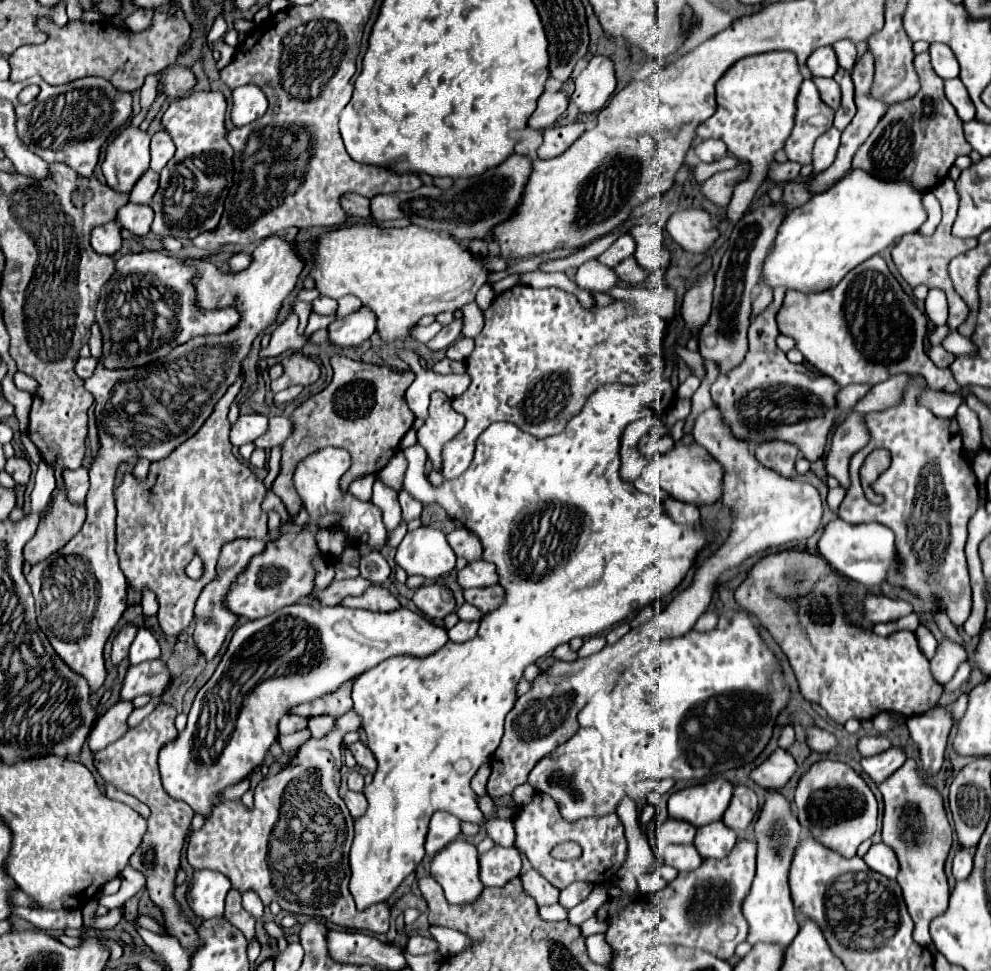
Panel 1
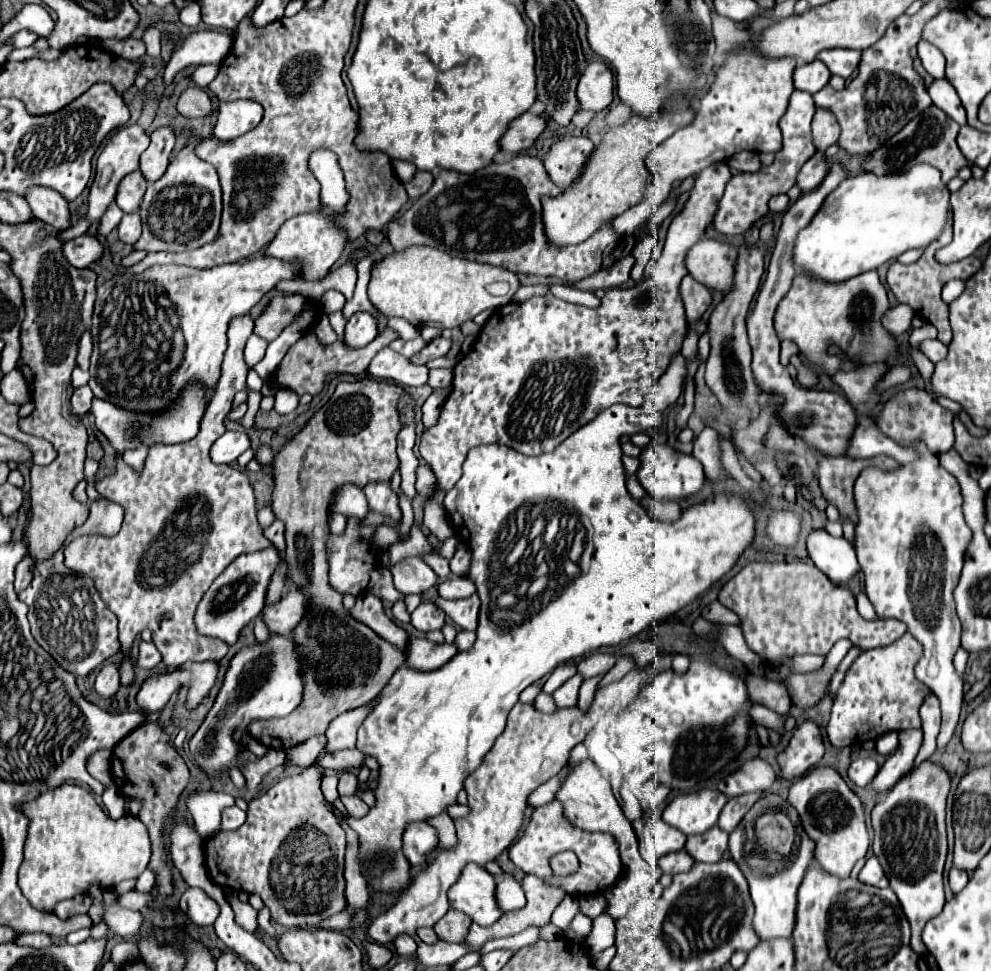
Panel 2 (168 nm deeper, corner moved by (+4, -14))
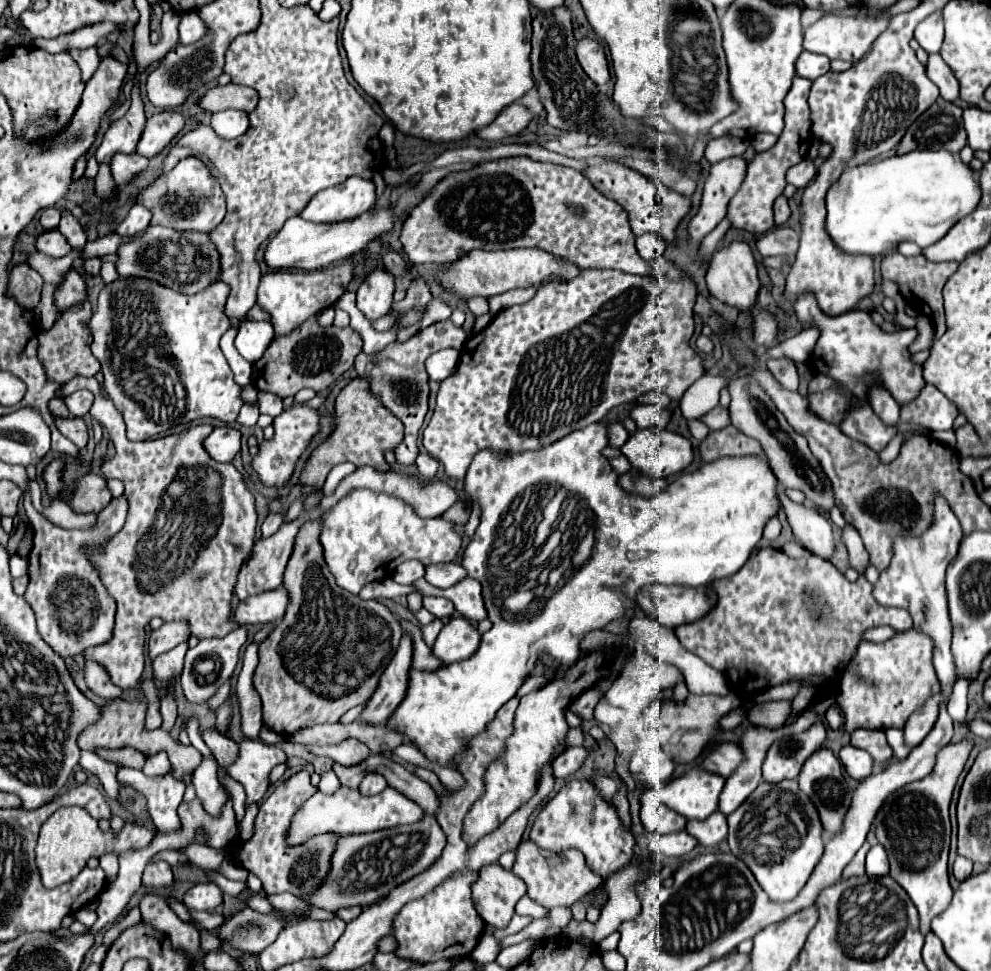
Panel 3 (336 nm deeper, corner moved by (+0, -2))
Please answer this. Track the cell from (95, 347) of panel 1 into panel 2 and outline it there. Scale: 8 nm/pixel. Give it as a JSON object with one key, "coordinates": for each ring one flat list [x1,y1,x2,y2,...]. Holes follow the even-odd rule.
{"coordinates":[[86,332,82,338,80,338,80,350,78,350,78,366,82,370,88,370,90,366,90,354,92,354,92,338,90,334]]}

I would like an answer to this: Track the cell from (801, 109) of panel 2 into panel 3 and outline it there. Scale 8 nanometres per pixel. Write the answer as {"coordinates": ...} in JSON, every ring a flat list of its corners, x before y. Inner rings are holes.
{"coordinates":[[794,78,794,84,790,92,786,94,784,106,786,106,786,116,784,116,784,130,774,144,774,148,756,154,756,158,748,164,746,178,738,190,738,194,730,200,728,206,728,218,732,220,732,226,742,228,752,234,764,234,774,228,774,218,772,218,772,204,774,200,782,194,786,186,786,170,798,162,802,162,808,154,810,142,812,142,812,132,810,132,810,108,808,108,808,92,810,92,812,82,808,78]]}

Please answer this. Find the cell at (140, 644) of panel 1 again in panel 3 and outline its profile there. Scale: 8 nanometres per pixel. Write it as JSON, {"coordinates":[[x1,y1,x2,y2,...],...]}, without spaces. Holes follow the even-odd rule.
{"coordinates":[[166,622,162,628,152,630,150,638,148,638,148,656,154,660,156,656,172,650,174,646,178,646,180,642,188,640,190,630,186,626,186,622]]}

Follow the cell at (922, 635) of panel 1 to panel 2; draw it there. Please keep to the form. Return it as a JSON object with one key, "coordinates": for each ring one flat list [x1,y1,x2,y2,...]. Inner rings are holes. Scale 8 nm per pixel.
{"coordinates":[[910,444,918,452,918,458,908,464,900,464,894,470,880,470,876,466,868,466,860,472,854,482,854,500,858,512,858,524,854,530,854,546,858,552,858,560,862,564,866,596,876,608,880,618,896,618,908,624,908,632,922,644,924,654,914,668,916,678,926,684,940,698,942,706,942,728,938,734,938,750,946,748,950,742,956,724,960,720,962,708,962,678,956,674,952,666,952,658,960,648,962,624,958,622,954,610,954,586,958,584,960,570,964,564,964,552,970,544,972,530,964,520,962,512,962,494,956,478,940,466,938,456,924,444]]}

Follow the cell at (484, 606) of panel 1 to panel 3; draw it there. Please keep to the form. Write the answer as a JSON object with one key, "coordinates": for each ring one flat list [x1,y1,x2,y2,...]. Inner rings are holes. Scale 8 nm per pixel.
{"coordinates":[[466,576,462,582,442,590,442,588,434,588,430,586,428,582,424,582,424,578,420,578,418,582,414,582,414,586,424,594,424,596,444,596,448,600,454,602,456,610,468,618,468,620,474,620,474,622,480,622,484,620,488,614,486,614,486,608,484,608,484,598,482,598,482,586,478,580]]}

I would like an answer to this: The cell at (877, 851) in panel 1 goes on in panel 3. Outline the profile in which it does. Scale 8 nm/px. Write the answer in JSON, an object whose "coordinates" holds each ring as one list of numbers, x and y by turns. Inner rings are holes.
{"coordinates":[[876,844,870,848,866,856,866,874,868,876,886,876,890,870,888,866,888,856,882,844]]}

